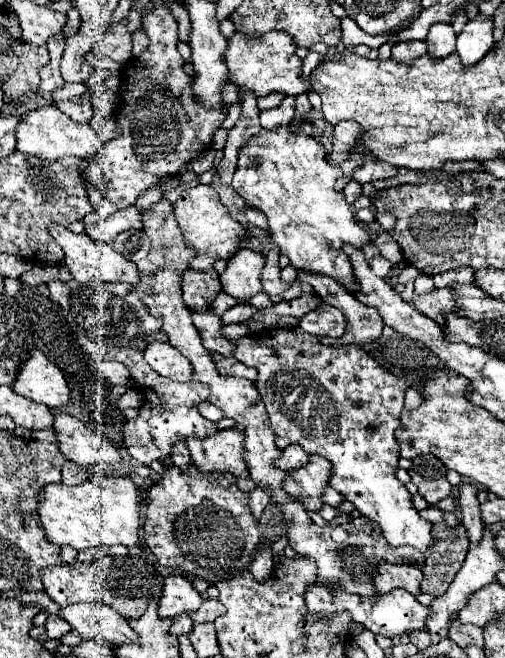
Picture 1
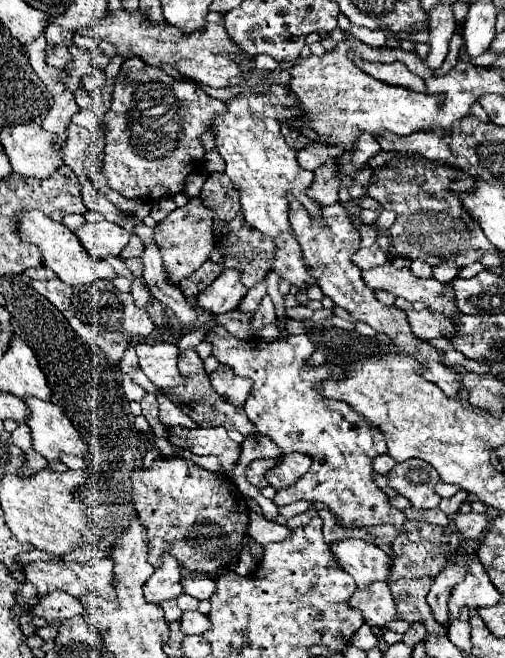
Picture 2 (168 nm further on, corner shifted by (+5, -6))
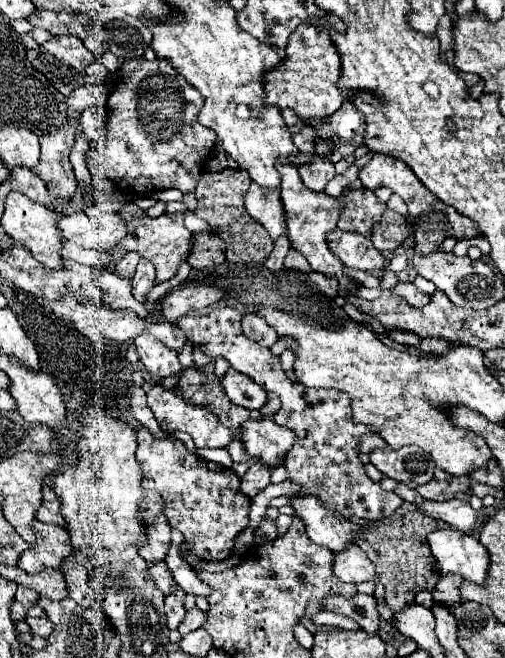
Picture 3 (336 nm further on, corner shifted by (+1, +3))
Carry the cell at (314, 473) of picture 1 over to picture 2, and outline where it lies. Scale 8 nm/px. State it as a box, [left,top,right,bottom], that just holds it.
[266,453,312,489]

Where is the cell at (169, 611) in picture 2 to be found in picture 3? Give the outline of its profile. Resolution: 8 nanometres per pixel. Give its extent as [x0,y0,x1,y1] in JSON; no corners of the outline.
[148,564,174,594]

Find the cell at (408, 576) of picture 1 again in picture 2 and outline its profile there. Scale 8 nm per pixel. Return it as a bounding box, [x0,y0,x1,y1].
[330,539,390,589]

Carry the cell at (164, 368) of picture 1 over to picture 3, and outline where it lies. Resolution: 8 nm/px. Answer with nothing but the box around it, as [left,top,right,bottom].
[134,332,182,378]

